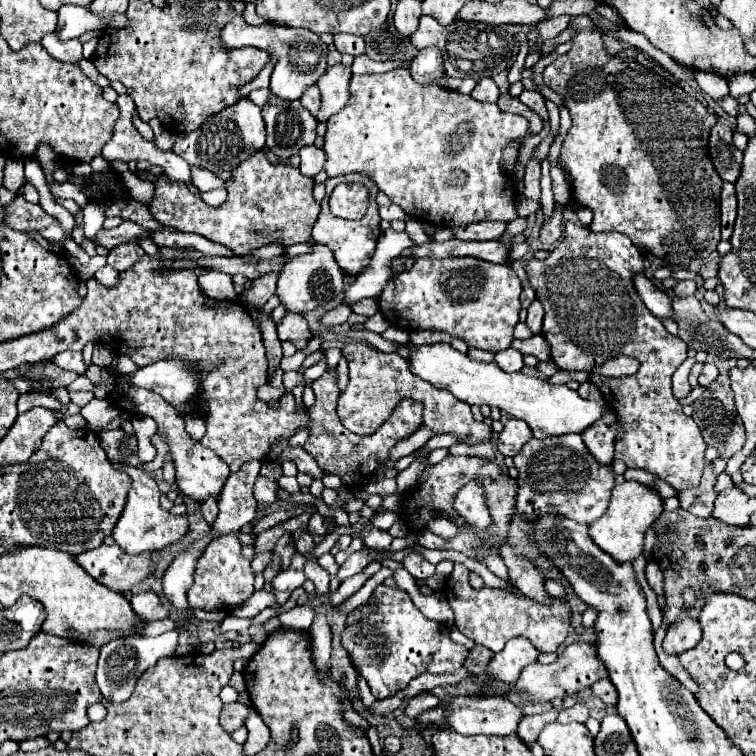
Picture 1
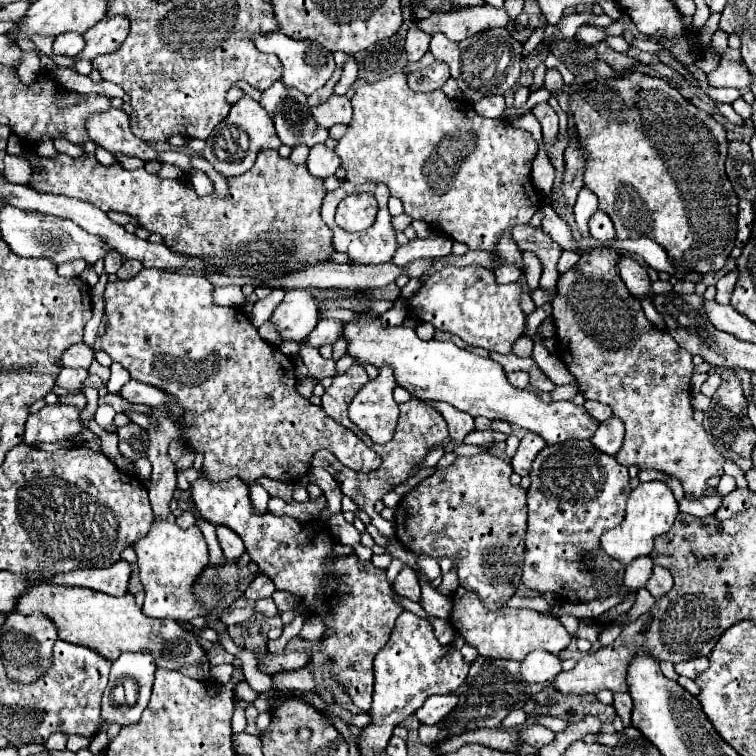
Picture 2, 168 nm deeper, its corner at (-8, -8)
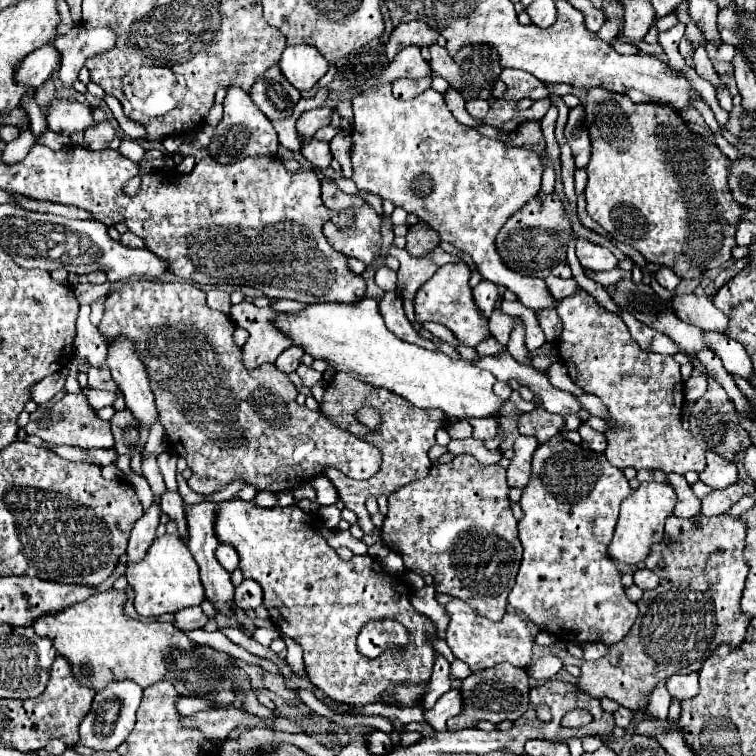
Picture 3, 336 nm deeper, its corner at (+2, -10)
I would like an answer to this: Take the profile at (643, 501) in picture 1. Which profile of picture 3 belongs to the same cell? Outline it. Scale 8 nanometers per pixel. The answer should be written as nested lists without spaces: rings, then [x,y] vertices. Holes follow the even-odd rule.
[[[646,482],[646,484],[640,484],[636,490],[632,490],[632,494],[620,506],[620,518],[618,518],[618,524],[616,524],[616,532],[614,532],[614,538],[608,546],[610,558],[614,558],[618,562],[624,562],[624,564],[642,562],[648,556],[650,546],[654,542],[662,540],[664,520],[668,516],[672,516],[674,504],[676,504],[676,494],[674,494],[670,484],[660,484],[660,482],[648,484]]]

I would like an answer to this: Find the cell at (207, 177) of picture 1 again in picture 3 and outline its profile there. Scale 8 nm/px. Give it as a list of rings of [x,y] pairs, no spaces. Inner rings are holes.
[[[122,140],[118,152],[120,152],[122,156],[134,160],[134,162],[140,162],[140,160],[144,158],[144,154],[146,154],[146,150],[144,150],[138,142],[134,142],[134,140]]]

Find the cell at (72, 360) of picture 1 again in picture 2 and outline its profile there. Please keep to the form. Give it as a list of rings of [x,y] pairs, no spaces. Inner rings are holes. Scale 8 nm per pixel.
[[[62,368],[62,372],[56,378],[56,386],[66,390],[80,390],[86,378],[88,372],[84,368]]]

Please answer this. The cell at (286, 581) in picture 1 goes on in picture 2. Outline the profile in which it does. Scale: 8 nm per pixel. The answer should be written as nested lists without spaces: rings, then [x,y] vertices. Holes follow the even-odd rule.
[[[198,478],[192,484],[192,500],[196,504],[196,510],[208,522],[224,524],[242,538],[250,560],[256,562],[260,572],[266,574],[276,584],[276,590],[286,590],[290,594],[298,594],[302,598],[302,604],[308,608],[308,612],[318,614],[324,620],[326,630],[334,632],[334,634],[324,636],[324,640],[320,644],[320,652],[330,658],[330,662],[332,662],[330,674],[336,680],[336,684],[340,688],[344,688],[344,692],[350,696],[350,700],[360,710],[368,712],[370,704],[372,704],[372,688],[374,688],[374,672],[372,672],[374,654],[388,642],[394,622],[400,616],[400,612],[404,610],[400,606],[400,602],[396,600],[396,592],[394,592],[392,584],[386,578],[386,570],[376,568],[372,562],[360,564],[356,554],[334,558],[332,548],[334,548],[336,540],[324,522],[316,522],[316,520],[300,522],[296,518],[274,516],[270,512],[264,512],[264,516],[260,516],[260,512],[256,512],[252,508],[252,500],[248,500],[248,484],[244,484],[240,478],[230,478],[230,480],[218,482],[218,484],[214,484],[206,478]]]

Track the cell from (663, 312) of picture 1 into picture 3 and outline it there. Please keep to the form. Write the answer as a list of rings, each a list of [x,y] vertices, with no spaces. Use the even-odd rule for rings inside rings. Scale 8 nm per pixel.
[[[578,238],[576,256],[578,256],[580,264],[584,268],[590,268],[590,270],[606,272],[606,270],[618,268],[618,258],[608,248],[598,246],[598,244],[592,244],[592,242],[582,240],[582,238]]]

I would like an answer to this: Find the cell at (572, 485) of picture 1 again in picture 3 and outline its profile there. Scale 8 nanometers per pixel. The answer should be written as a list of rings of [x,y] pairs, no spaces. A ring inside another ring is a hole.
[[[560,434],[544,444],[532,456],[532,476],[522,490],[520,508],[522,520],[518,522],[520,542],[524,558],[516,576],[516,584],[508,596],[510,606],[516,612],[524,612],[530,622],[540,630],[554,634],[562,642],[602,642],[606,646],[620,642],[634,620],[638,618],[638,606],[630,602],[620,584],[620,572],[610,560],[606,548],[612,540],[618,520],[620,502],[632,492],[622,470],[610,466],[604,454],[572,444]]]

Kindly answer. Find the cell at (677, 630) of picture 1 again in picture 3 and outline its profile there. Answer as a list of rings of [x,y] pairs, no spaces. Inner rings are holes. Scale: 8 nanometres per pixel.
[[[690,672],[690,674],[674,674],[666,680],[666,688],[672,694],[672,698],[676,700],[686,700],[692,698],[694,694],[698,694],[698,674]]]

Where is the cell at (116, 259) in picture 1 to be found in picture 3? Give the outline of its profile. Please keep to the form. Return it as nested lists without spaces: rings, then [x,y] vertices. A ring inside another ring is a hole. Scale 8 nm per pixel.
[[[104,282],[100,286],[94,286],[94,284],[78,284],[78,286],[74,286],[74,292],[76,292],[76,298],[78,298],[80,304],[92,304],[96,298],[106,296],[112,286],[114,286],[114,282]]]

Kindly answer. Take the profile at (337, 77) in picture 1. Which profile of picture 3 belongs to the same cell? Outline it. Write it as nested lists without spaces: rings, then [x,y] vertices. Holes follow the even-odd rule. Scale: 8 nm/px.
[[[314,108],[314,110],[308,110],[304,112],[298,122],[296,122],[296,130],[300,136],[314,136],[316,130],[320,130],[322,126],[328,126],[330,124],[330,118],[332,118],[332,108]]]

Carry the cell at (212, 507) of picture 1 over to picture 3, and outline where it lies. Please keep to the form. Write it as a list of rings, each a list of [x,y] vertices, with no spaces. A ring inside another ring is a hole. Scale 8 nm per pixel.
[[[220,544],[216,548],[216,558],[226,572],[234,572],[238,568],[238,552],[230,544]]]

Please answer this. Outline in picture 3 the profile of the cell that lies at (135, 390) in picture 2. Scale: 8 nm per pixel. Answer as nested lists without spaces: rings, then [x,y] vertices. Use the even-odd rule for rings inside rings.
[[[88,390],[88,402],[94,410],[100,410],[104,406],[112,406],[114,400],[118,398],[116,392],[108,392],[108,390]]]

